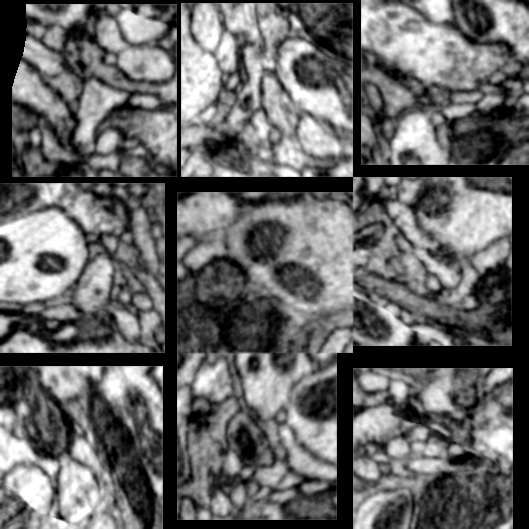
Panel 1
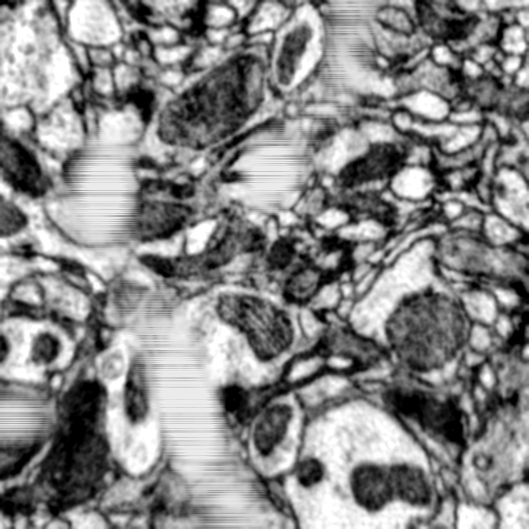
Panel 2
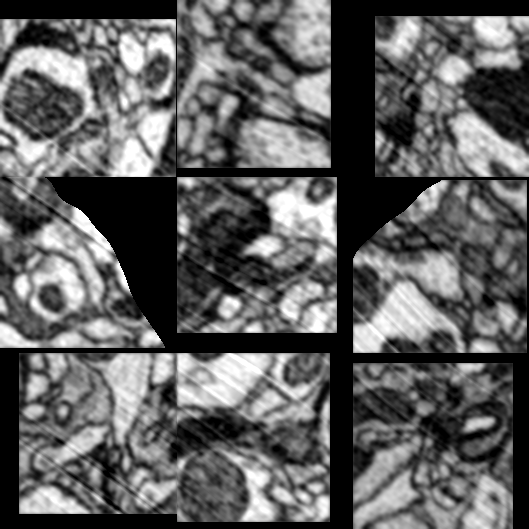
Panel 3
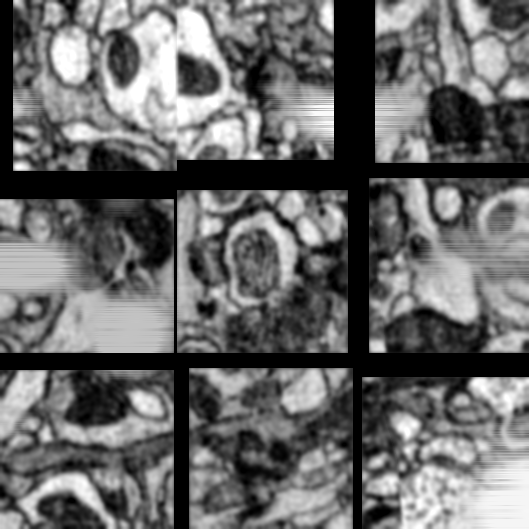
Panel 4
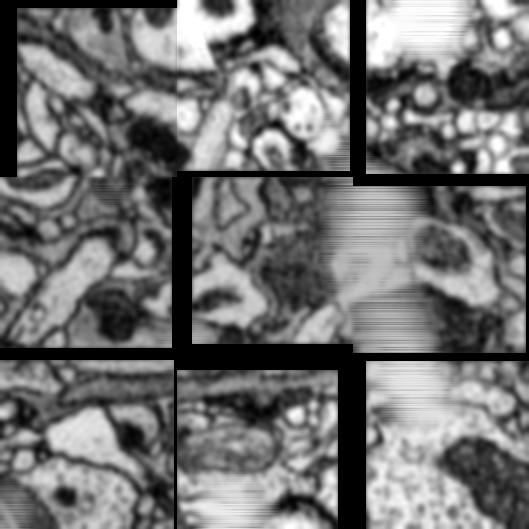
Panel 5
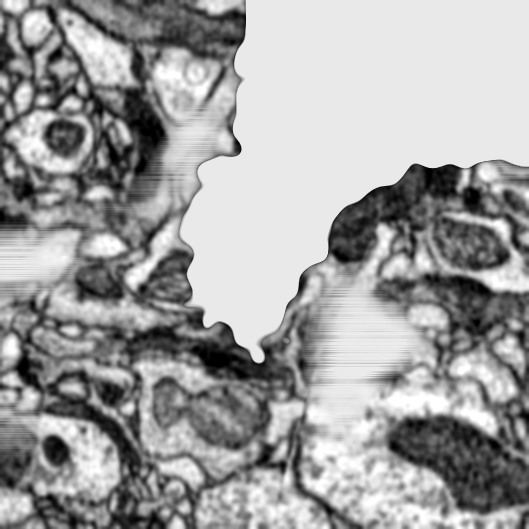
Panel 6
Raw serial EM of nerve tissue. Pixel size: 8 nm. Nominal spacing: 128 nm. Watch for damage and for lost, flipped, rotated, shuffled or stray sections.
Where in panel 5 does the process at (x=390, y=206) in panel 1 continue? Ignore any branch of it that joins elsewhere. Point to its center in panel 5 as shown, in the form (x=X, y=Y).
(x=79, y=152)

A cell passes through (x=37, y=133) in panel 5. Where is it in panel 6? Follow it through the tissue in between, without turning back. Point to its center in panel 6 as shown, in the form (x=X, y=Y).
(x=36, y=25)

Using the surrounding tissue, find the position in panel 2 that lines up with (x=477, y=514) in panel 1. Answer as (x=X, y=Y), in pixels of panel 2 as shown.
(x=220, y=92)

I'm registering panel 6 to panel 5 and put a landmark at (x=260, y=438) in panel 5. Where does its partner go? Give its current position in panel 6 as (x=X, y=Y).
(x=245, y=403)

